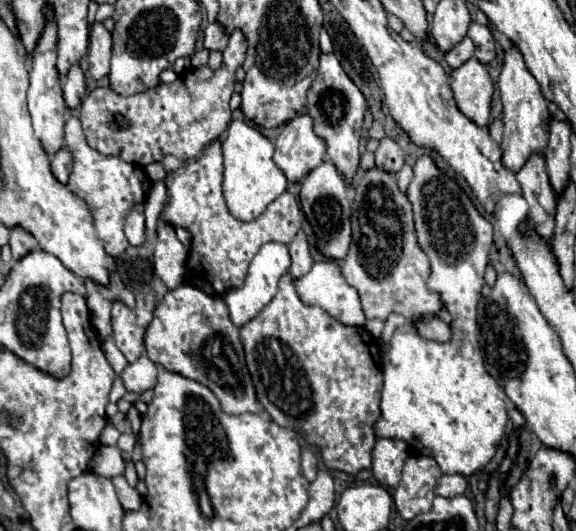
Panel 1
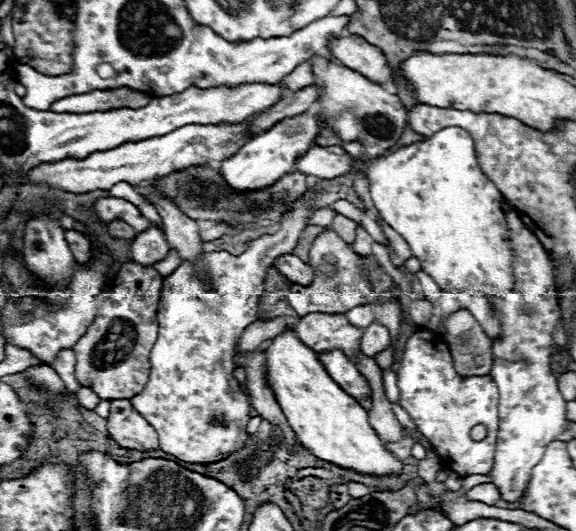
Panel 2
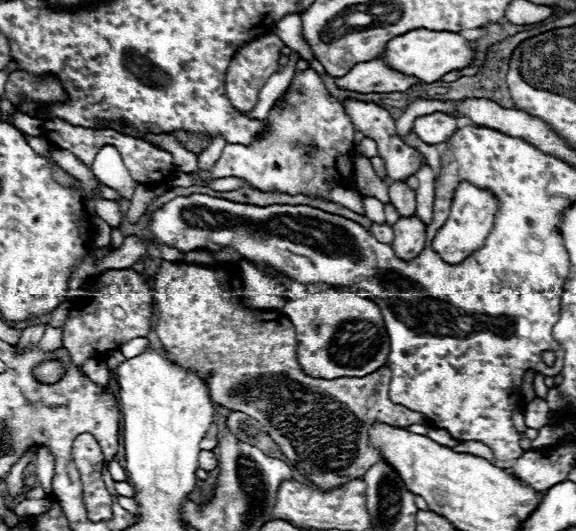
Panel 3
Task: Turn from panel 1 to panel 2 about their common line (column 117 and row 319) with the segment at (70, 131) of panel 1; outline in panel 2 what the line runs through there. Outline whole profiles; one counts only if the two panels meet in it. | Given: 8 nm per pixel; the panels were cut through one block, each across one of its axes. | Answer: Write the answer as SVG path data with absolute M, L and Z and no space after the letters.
M306 190L306 194L294 204L294 208L280 218L280 230L272 236L262 236L250 244L250 248L240 254L232 256L228 252L204 252L202 264L208 270L210 286L202 284L200 278L196 278L196 270L190 262L182 262L168 278L164 278L160 304L158 304L158 340L150 352L150 378L144 390L134 396L130 402L136 412L140 412L148 424L156 430L160 448L184 462L192 464L212 464L228 458L236 450L240 450L246 440L246 424L250 420L250 398L244 394L242 386L234 378L234 354L238 340L246 326L256 322L258 314L258 300L264 288L266 270L272 264L272 260L280 254L290 252L296 246L296 240L300 232L306 226L306 220L310 218L310 200L314 196L314 190Z

